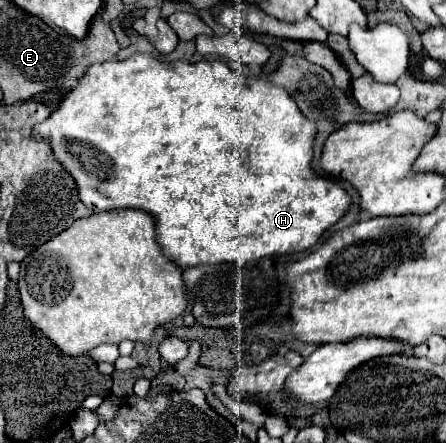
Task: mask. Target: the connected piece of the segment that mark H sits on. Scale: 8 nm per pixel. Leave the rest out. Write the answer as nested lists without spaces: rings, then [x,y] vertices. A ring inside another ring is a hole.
[[[136,53],[130,55],[124,61],[104,61],[90,67],[90,71],[84,73],[80,83],[64,95],[62,103],[56,107],[56,111],[42,123],[34,127],[32,133],[36,139],[48,139],[52,143],[52,151],[58,163],[64,165],[66,171],[76,179],[80,199],[86,207],[92,207],[94,213],[98,211],[110,211],[120,207],[132,207],[142,209],[154,215],[156,219],[156,237],[162,245],[162,251],[166,257],[174,259],[180,267],[194,267],[194,265],[206,265],[206,263],[248,263],[254,259],[264,259],[270,255],[290,255],[298,251],[306,251],[318,243],[318,239],[324,235],[326,229],[330,229],[338,219],[342,219],[350,205],[352,197],[344,191],[342,185],[338,185],[334,179],[322,177],[312,169],[312,157],[314,157],[314,139],[316,139],[316,125],[308,121],[294,99],[284,91],[282,87],[256,77],[246,77],[236,71],[232,71],[226,63],[220,59],[202,59],[198,63],[186,63],[186,61],[174,61],[164,63],[154,59],[150,53]]]

